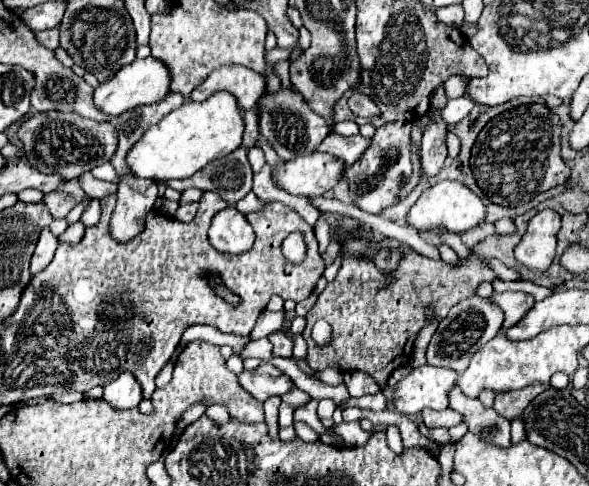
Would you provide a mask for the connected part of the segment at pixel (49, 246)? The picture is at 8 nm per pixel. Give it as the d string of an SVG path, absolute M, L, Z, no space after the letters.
M48 228L42 230L40 234L40 240L36 244L36 250L34 250L34 256L32 256L32 266L30 266L30 272L32 274L38 274L42 272L54 258L54 252L58 248L58 240L50 234Z

